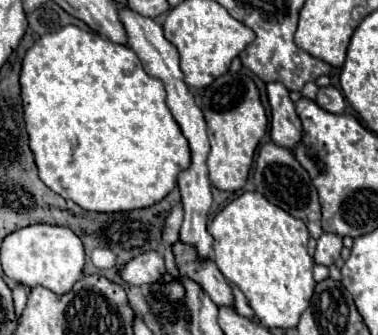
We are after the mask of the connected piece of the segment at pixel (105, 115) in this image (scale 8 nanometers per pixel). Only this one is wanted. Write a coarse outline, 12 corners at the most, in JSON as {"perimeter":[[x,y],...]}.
{"perimeter":[[67,25],[25,53],[41,181],[155,205],[191,165],[163,81]]}

